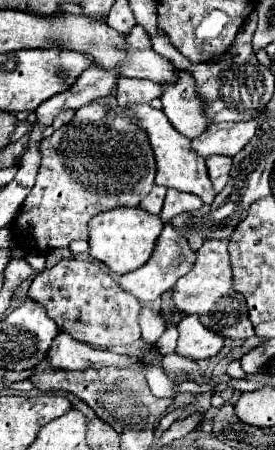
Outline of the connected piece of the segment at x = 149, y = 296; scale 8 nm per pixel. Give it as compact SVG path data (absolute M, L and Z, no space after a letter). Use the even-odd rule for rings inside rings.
M166 225L164 231L162 231L162 235L156 241L156 249L154 249L150 261L146 265L142 265L140 269L136 269L136 271L120 275L118 283L120 283L120 287L126 293L132 293L140 301L156 301L164 291L172 289L174 283L192 269L194 261L196 261L196 253L188 247L186 239L180 237L178 231L172 229L172 225Z

